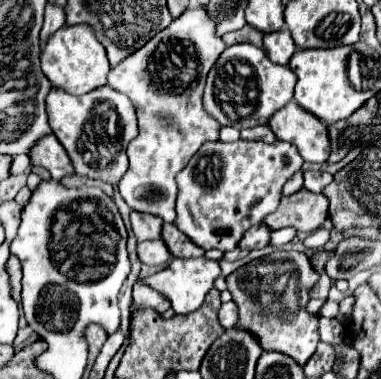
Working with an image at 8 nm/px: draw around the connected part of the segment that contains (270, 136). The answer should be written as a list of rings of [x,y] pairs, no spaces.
[[[258,125],[258,127],[252,127],[252,129],[242,129],[240,139],[256,139],[256,141],[272,143],[272,141],[276,141],[276,135],[272,133],[272,129],[268,125]]]

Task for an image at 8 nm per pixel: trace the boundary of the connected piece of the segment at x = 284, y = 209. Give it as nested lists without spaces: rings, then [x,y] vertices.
[[[300,189],[294,195],[282,197],[280,207],[276,213],[270,213],[264,223],[268,223],[270,229],[282,229],[282,227],[294,227],[302,233],[316,231],[324,219],[328,217],[328,199],[324,193],[310,193],[308,189]]]

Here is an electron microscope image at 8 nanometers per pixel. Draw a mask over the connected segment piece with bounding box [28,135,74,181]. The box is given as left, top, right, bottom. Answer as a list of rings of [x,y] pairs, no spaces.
[[[46,135],[46,137],[38,139],[36,145],[32,145],[32,149],[28,151],[28,157],[30,157],[32,165],[40,165],[40,167],[48,169],[52,179],[56,181],[61,180],[64,175],[74,173],[64,147],[60,145],[60,141],[54,135]]]

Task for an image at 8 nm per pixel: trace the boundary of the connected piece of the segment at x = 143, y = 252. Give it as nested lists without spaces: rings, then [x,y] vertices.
[[[152,239],[138,243],[138,257],[146,265],[164,265],[170,257],[170,251],[162,239]]]

